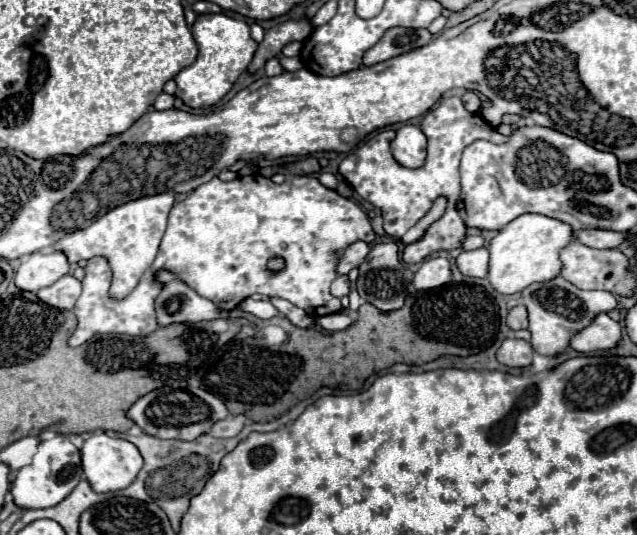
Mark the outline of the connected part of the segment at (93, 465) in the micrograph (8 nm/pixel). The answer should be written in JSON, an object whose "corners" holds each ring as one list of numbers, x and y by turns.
{"corners":[[107,432,89,434,81,448,81,454,83,454,83,472,95,492,123,490,137,478,137,472,143,468,143,458,139,454,139,448,127,440,107,436]]}

